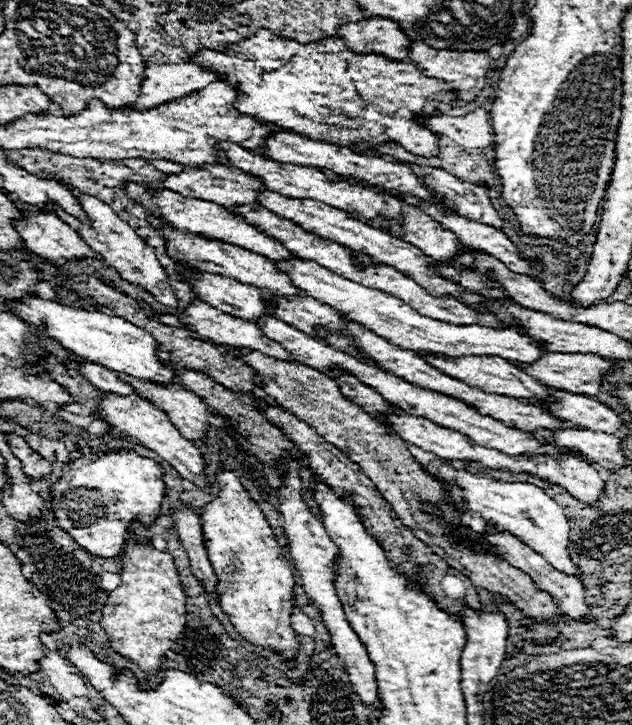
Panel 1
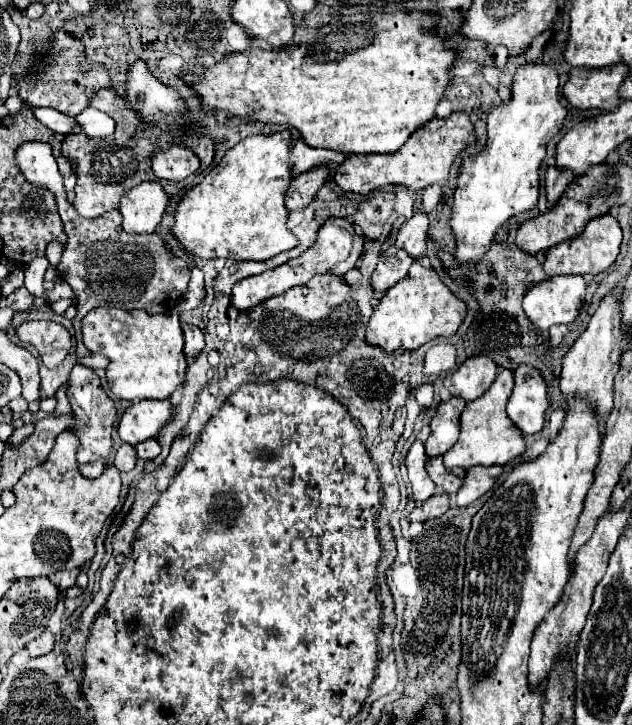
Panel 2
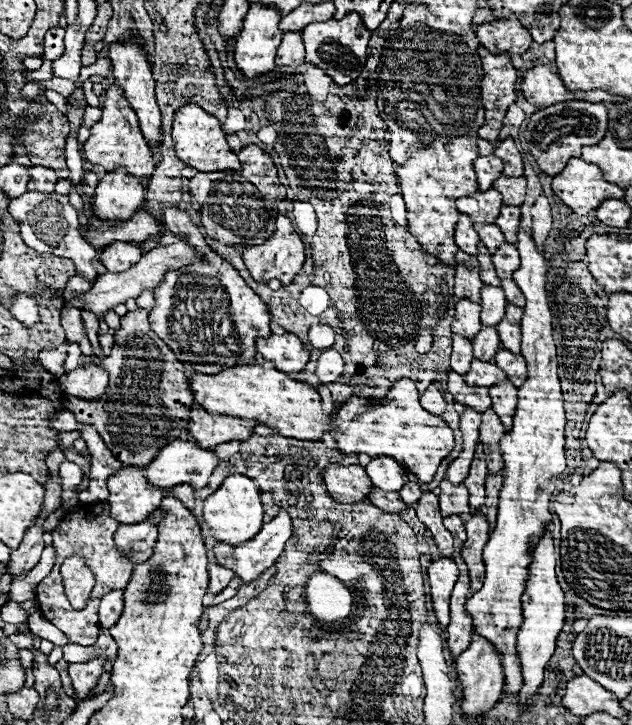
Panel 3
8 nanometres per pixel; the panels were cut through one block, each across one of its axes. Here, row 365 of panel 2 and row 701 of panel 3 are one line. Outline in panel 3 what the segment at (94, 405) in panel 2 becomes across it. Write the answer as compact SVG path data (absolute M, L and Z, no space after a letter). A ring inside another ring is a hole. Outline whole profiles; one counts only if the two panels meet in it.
M94 658L88 662L78 662L78 664L68 664L68 674L72 678L72 686L76 692L76 702L82 702L86 698L90 698L90 688L92 684L98 682L100 674L102 674L102 666L104 666L104 658Z

